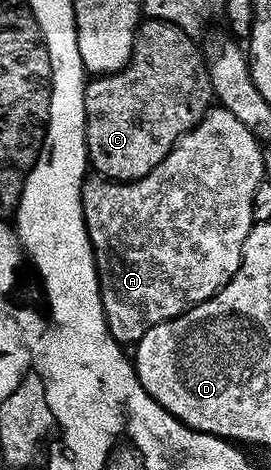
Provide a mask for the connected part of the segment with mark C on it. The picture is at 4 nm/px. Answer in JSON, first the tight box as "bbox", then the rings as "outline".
{"bbox":[83,20,213,183],"outline":[[[144,20],[138,27],[131,57],[127,65],[118,73],[95,75],[86,82],[83,91],[83,106],[85,107],[85,131],[87,132],[87,160],[90,168],[98,176],[106,177],[108,181],[116,183],[139,181],[145,175],[149,175],[149,171],[153,171],[153,167],[157,167],[157,163],[161,163],[161,159],[165,159],[165,155],[169,155],[169,151],[181,139],[181,135],[185,135],[193,129],[197,122],[206,115],[207,110],[212,108],[213,94],[211,91],[211,76],[207,70],[208,58],[205,53],[202,53],[195,46],[195,41],[196,38],[192,34],[186,33],[181,26],[174,25],[171,21]]]}

